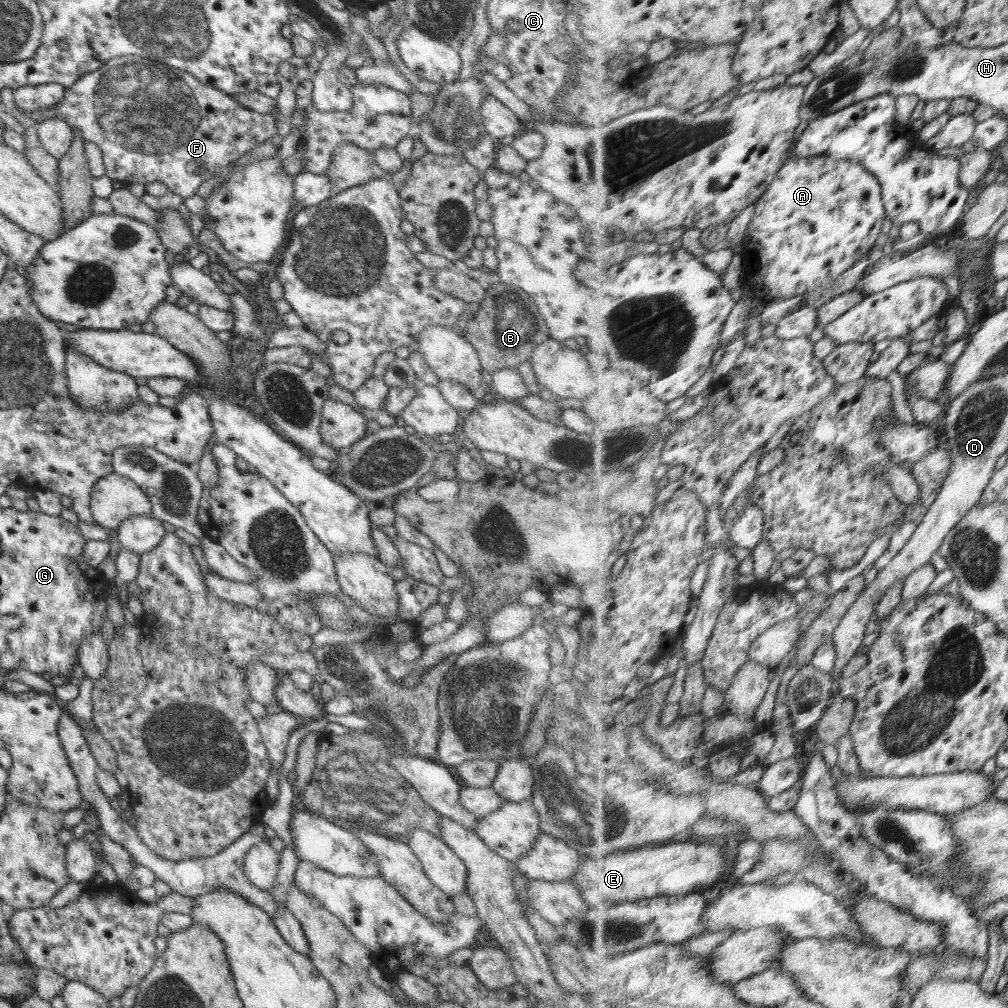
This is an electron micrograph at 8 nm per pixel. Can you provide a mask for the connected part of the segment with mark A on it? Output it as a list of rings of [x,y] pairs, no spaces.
[[[830,155],[809,156],[792,158],[788,161],[787,166],[779,171],[776,181],[770,186],[767,194],[755,206],[755,215],[751,220],[751,230],[743,240],[743,256],[745,259],[745,272],[742,288],[750,290],[752,296],[759,301],[769,304],[779,298],[794,298],[808,290],[820,288],[824,284],[834,282],[838,276],[842,276],[844,272],[848,272],[850,268],[856,266],[856,262],[869,255],[872,248],[876,246],[880,234],[882,234],[882,226],[886,222],[887,208],[884,203],[883,183],[875,176],[875,173],[868,171],[864,167],[862,161],[852,159],[833,159]]]

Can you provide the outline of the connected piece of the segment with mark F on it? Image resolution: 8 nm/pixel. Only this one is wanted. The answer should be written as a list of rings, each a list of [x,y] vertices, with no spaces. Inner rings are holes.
[[[138,55],[111,58],[98,70],[80,75],[72,86],[65,87],[64,96],[54,108],[56,117],[76,127],[85,141],[100,147],[105,175],[112,181],[144,186],[162,182],[184,200],[195,196],[203,182],[230,168],[240,156],[277,134],[272,114],[250,110],[189,72]]]

